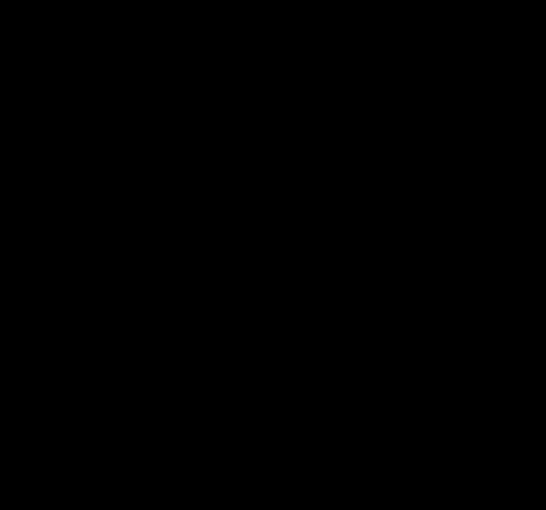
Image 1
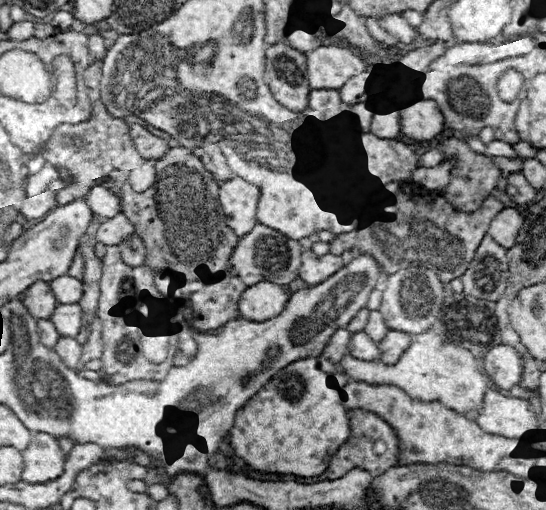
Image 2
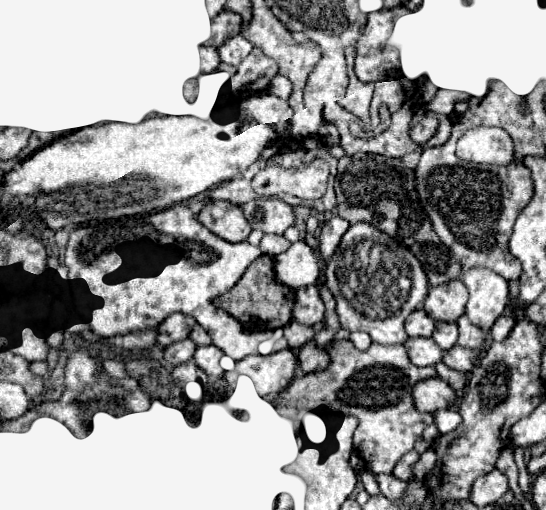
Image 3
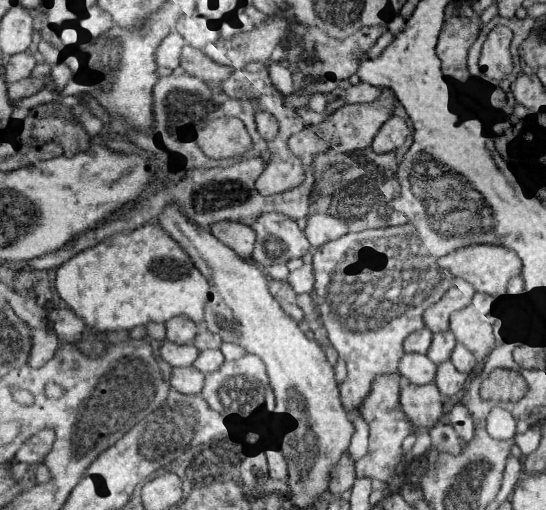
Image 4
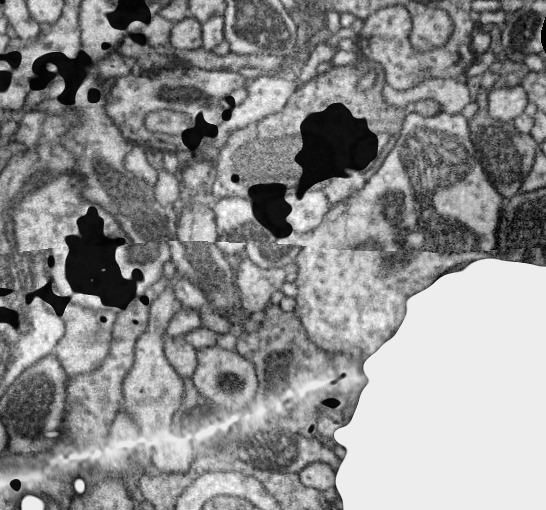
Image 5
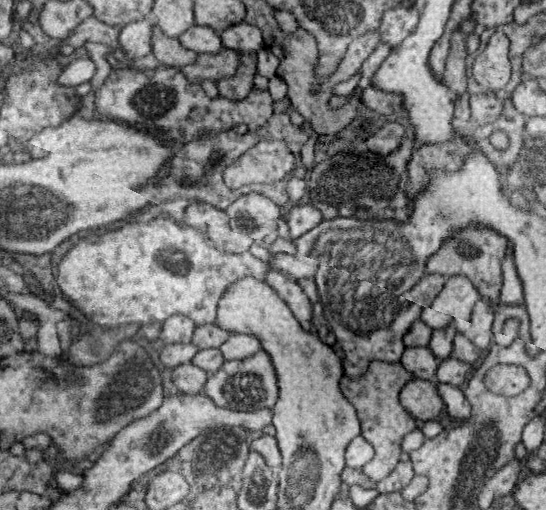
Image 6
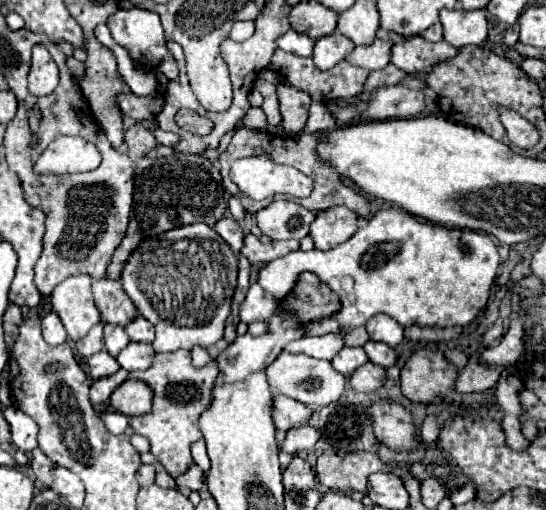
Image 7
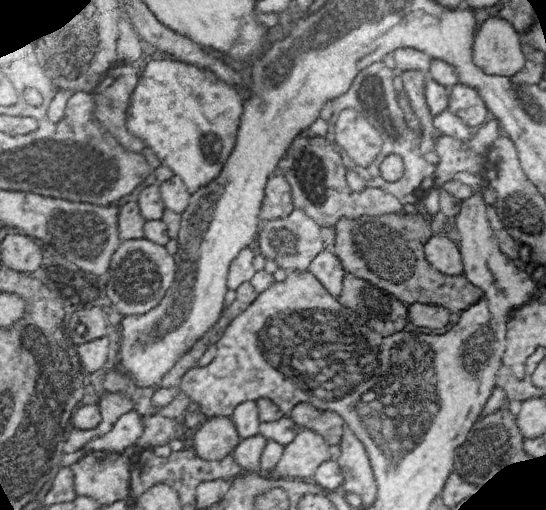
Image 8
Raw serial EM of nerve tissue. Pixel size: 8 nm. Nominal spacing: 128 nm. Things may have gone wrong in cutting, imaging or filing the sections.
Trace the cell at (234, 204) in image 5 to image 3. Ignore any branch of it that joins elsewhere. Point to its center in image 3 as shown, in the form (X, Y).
(273, 216)

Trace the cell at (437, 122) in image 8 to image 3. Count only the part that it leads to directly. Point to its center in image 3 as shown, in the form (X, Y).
(234, 51)

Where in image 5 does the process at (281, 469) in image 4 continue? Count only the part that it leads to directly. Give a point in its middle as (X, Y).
(323, 477)

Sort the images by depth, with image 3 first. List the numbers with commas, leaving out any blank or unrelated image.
3, 7, 6, 4, 8, 2, 5

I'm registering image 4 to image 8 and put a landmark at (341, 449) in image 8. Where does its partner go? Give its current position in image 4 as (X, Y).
(465, 277)

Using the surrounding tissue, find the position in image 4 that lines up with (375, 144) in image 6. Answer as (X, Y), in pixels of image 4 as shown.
(376, 138)

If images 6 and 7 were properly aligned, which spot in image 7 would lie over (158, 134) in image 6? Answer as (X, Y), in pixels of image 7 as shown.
(375, 139)

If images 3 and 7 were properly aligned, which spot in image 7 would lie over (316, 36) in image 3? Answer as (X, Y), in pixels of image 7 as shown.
(214, 31)

